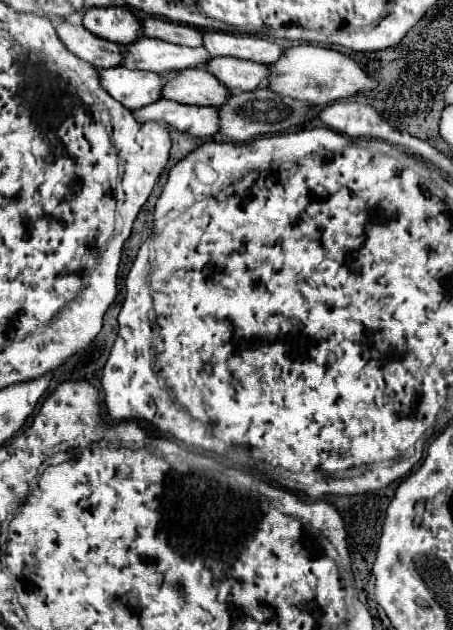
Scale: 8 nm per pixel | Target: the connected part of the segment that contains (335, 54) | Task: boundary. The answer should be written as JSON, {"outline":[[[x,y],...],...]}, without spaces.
{"outline":[[[298,44],[284,50],[284,54],[272,62],[268,70],[268,90],[300,102],[308,102],[310,106],[326,106],[370,86],[370,78],[366,78],[366,74],[354,64],[352,58],[344,56],[338,50],[312,44]]]}

